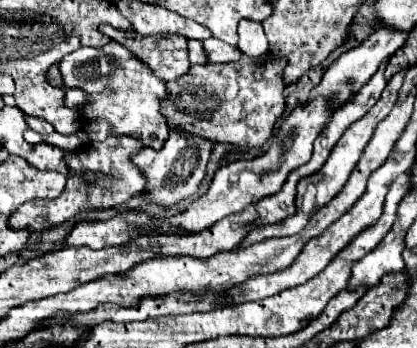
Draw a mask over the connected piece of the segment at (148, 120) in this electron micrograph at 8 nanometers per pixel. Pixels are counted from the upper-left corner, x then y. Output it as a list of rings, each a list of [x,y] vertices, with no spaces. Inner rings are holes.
[[[110,41],[102,49],[80,47],[66,55],[60,63],[60,73],[68,87],[82,87],[88,93],[88,105],[80,111],[84,129],[90,141],[104,141],[108,135],[134,135],[146,147],[160,149],[168,137],[168,123],[162,119],[160,103],[166,97],[166,83],[158,79],[132,51]],[[92,121],[98,123],[94,131]]]

